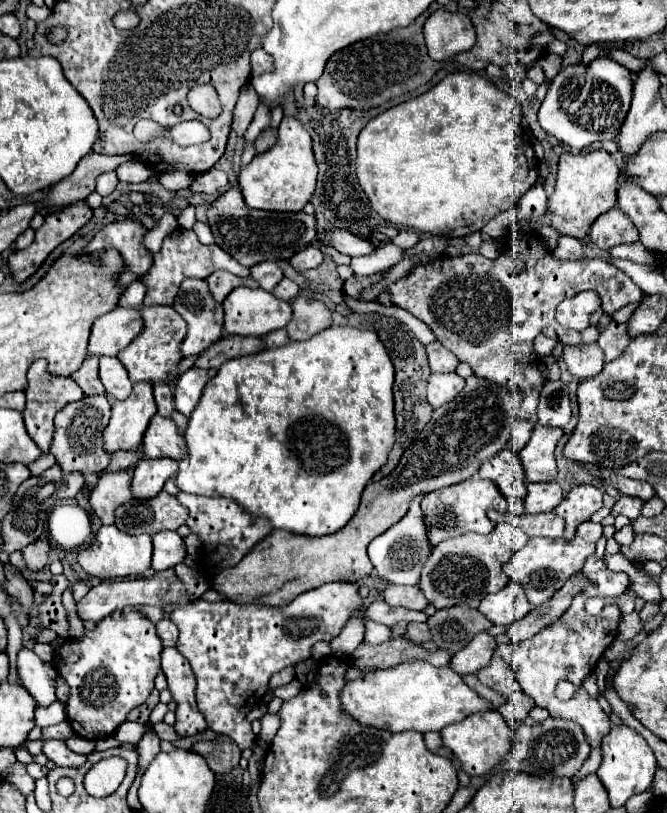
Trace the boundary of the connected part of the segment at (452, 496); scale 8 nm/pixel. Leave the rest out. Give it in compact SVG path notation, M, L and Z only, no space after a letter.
M470 478L470 480L462 480L458 484L434 490L430 494L426 494L426 498L422 500L422 512L426 514L426 528L428 528L428 540L430 544L438 544L446 538L452 536L462 536L466 532L476 532L476 534L488 534L494 524L488 520L486 510L498 510L498 512L506 512L506 498L498 492L498 488L490 482L490 480L482 480L482 478Z

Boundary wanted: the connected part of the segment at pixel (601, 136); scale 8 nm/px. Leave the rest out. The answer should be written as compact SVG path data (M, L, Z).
M600 56L594 62L562 68L552 80L548 94L538 110L540 126L556 136L560 142L572 148L586 148L594 142L612 140L620 134L620 126L628 114L632 100L630 72L608 56Z

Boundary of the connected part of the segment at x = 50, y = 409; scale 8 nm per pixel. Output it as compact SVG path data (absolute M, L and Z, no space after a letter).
M34 360L28 368L28 386L26 386L26 410L24 410L24 422L30 438L36 442L36 446L42 450L42 454L48 454L52 432L54 432L54 416L70 402L76 402L84 396L84 392L78 388L78 384L70 376L54 376L48 372L46 360Z

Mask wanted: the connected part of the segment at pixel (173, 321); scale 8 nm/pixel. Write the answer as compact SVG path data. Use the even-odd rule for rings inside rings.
M144 306L140 310L144 328L142 332L118 354L118 360L122 366L128 370L128 376L132 382L142 382L150 380L154 382L170 382L176 376L176 366L180 362L180 342L186 336L186 322L182 316L172 306Z

